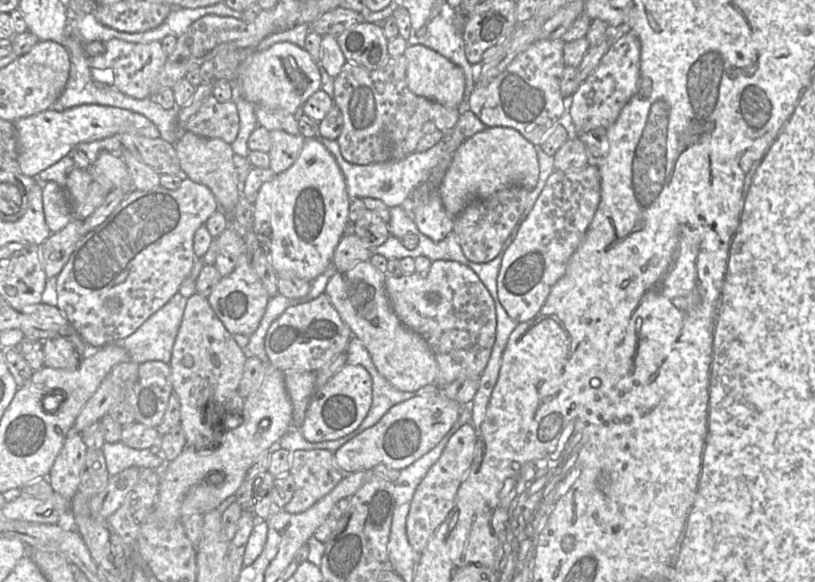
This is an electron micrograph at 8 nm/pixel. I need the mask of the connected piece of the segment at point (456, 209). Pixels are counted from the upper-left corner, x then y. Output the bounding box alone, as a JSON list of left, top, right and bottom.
[438,127,538,218]

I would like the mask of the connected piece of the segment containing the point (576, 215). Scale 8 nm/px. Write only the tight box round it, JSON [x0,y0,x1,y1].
[497,164,601,323]

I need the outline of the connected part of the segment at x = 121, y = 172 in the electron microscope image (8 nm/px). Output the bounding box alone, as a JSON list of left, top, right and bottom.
[89,151,134,194]

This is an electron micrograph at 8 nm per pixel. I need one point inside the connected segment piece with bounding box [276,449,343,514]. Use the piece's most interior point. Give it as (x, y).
(314, 472)

